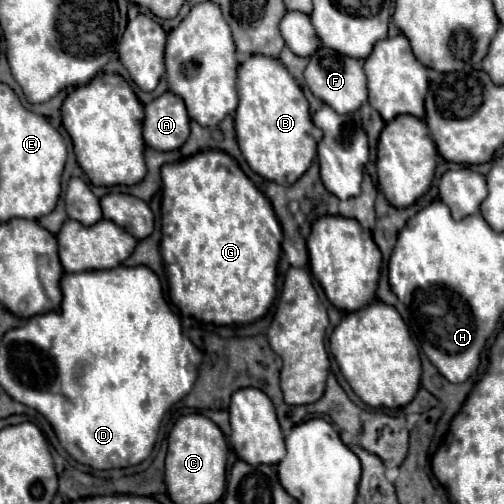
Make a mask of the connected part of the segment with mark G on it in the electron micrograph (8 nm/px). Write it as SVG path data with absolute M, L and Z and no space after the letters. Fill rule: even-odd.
M202 150L162 166L162 242L160 254L168 274L172 304L200 322L218 326L250 324L262 318L277 297L276 279L283 232L270 200L222 150Z

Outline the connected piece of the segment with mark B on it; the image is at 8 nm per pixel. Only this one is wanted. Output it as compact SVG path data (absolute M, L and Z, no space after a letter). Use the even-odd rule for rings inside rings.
M250 56L238 68L236 140L248 166L266 180L294 184L312 164L322 132L312 124L308 100L278 58Z

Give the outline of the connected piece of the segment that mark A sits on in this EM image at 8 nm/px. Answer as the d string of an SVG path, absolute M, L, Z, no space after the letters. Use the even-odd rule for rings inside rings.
M164 92L144 106L144 142L154 150L178 150L190 134L184 100Z

